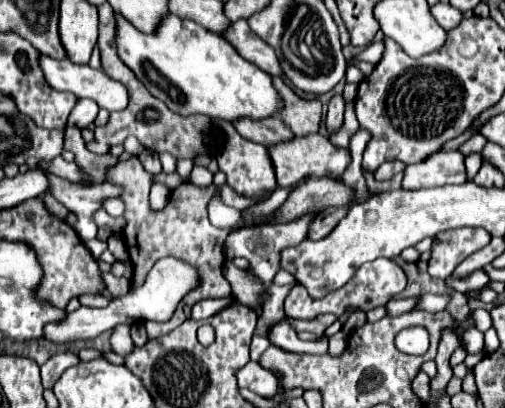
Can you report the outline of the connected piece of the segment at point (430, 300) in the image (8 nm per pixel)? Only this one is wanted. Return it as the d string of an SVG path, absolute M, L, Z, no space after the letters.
M424 294L420 298L420 304L416 308L440 312L440 310L444 310L448 306L448 302L450 302L450 296L448 294L440 294L440 296L436 296L436 294Z

